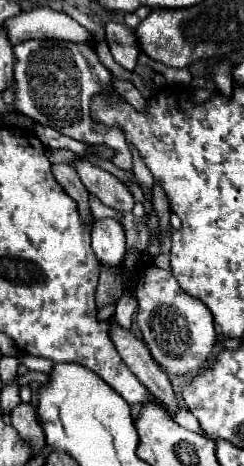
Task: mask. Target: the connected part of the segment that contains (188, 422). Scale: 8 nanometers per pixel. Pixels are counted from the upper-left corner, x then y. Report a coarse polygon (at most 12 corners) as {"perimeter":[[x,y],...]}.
{"perimeter":[[181,409],[173,415],[175,423],[181,427],[195,431],[197,435],[201,433],[199,421],[187,411]]}

